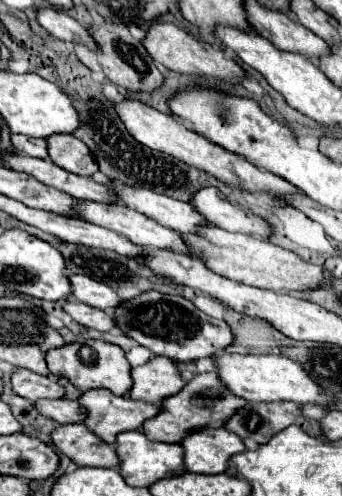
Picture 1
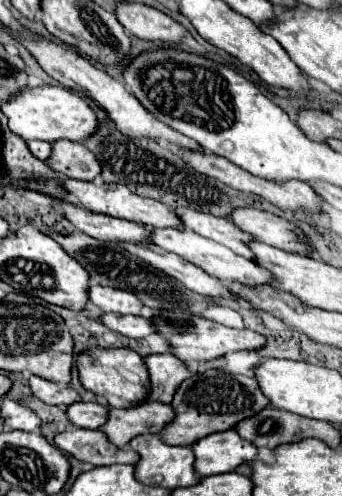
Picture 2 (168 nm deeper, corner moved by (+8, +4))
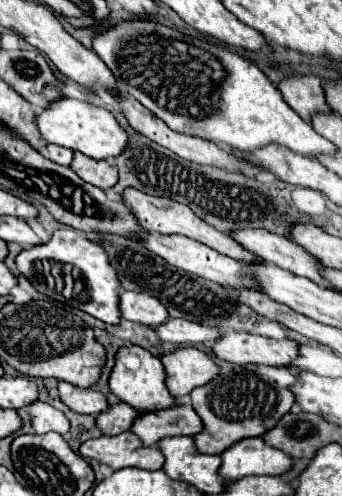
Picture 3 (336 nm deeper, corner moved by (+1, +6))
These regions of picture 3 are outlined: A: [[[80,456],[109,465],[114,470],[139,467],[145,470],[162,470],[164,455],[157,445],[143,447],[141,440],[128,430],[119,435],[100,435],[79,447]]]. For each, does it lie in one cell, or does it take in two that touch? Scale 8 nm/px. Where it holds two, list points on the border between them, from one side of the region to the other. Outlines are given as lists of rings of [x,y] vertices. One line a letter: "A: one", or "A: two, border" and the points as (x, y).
A: one

